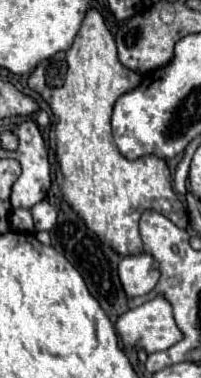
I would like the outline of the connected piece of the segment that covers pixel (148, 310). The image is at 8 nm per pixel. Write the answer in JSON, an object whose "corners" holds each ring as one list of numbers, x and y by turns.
{"corners":[[162,295,136,309,128,309,116,319,114,327,128,351,144,349,146,353,156,353,182,339,172,317,172,305]]}

